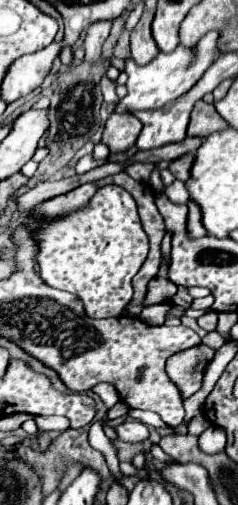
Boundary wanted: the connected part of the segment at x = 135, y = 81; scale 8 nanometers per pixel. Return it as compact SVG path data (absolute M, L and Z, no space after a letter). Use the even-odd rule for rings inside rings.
M209 31L199 45L195 47L195 51L185 49L185 47L177 47L173 53L159 53L151 63L147 65L137 65L131 59L125 59L125 73L129 75L127 79L127 95L123 99L119 99L115 113L133 113L133 111L147 111L147 109L161 109L163 105L167 105L169 101L181 97L183 93L187 93L197 81L199 77L207 71L207 67L215 61L215 45L217 45L217 31Z

